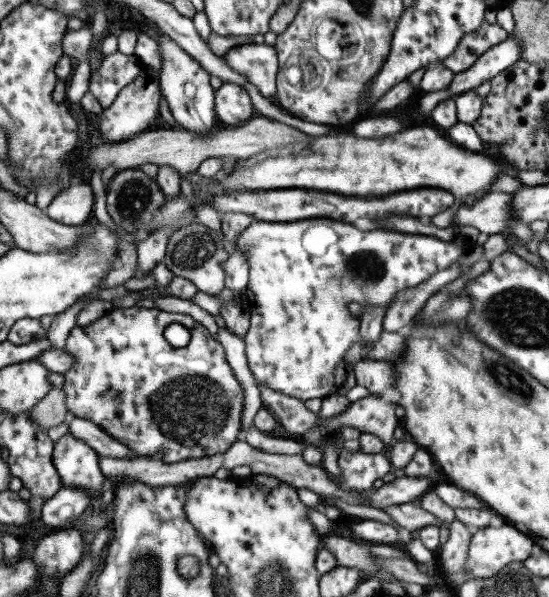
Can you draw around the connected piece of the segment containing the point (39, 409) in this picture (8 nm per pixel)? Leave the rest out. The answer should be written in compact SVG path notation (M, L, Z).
M49 389L48 393L27 411L30 420L46 433L52 427L62 424L68 413L65 405L64 389Z

